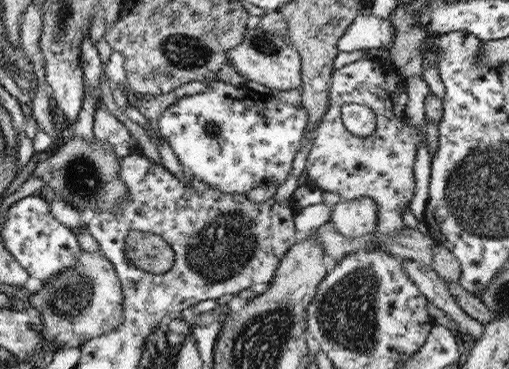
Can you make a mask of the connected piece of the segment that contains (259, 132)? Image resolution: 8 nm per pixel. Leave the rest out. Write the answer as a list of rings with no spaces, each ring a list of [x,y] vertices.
[[[219,78],[209,80],[209,90],[178,97],[171,106],[159,114],[159,133],[170,144],[175,156],[189,174],[196,175],[211,188],[230,195],[246,195],[261,182],[282,185],[295,155],[300,150],[305,136],[309,112],[303,104],[295,106],[273,99],[271,93],[262,94],[246,86],[235,86],[221,82]]]

